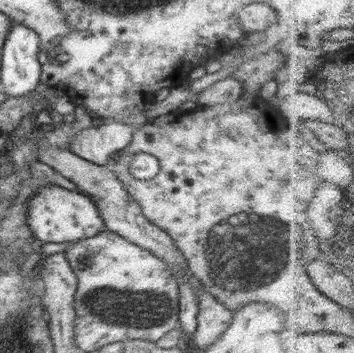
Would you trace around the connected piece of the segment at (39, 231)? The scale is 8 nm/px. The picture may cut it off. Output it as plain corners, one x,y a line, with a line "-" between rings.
55,184
40,187
35,194
26,201
27,225
34,234
34,238
44,242
75,243
105,230
105,222
91,198
70,191

